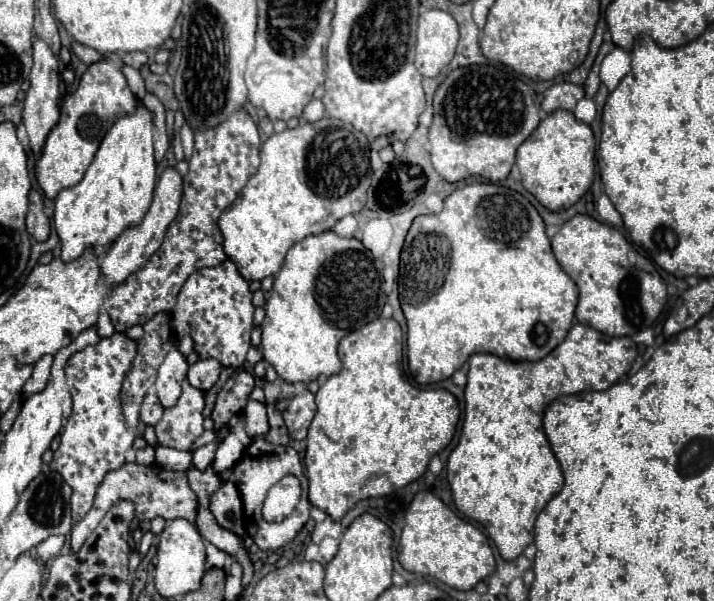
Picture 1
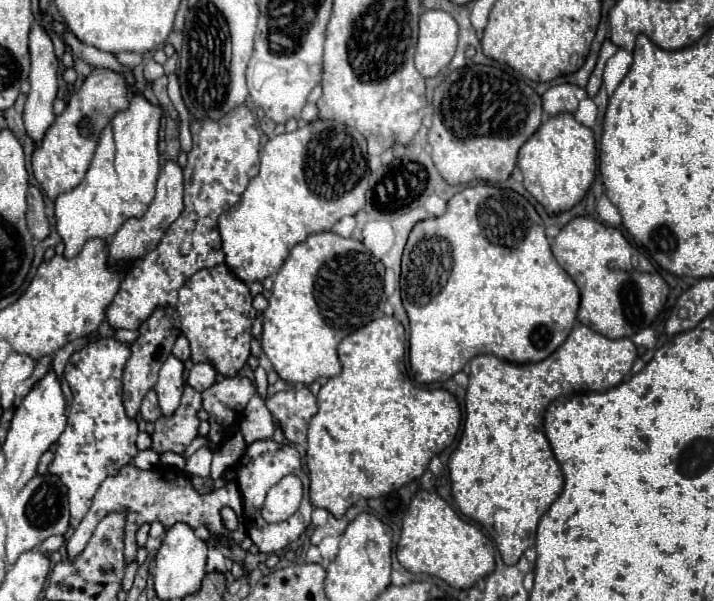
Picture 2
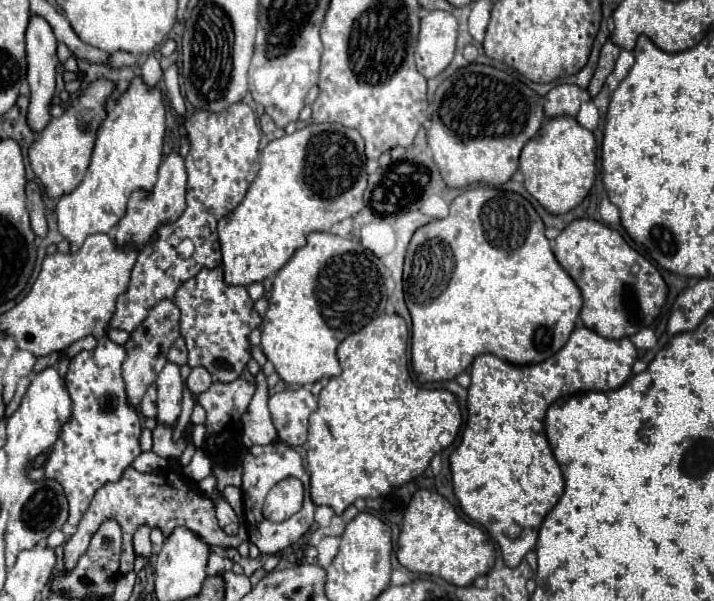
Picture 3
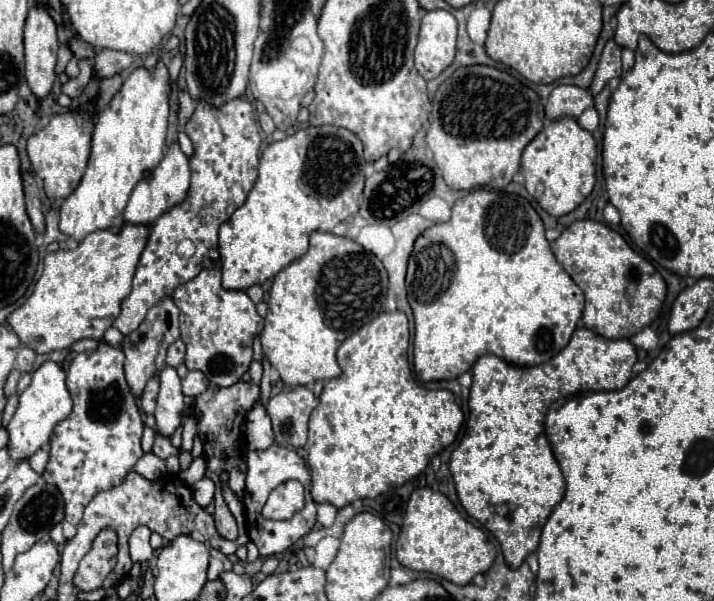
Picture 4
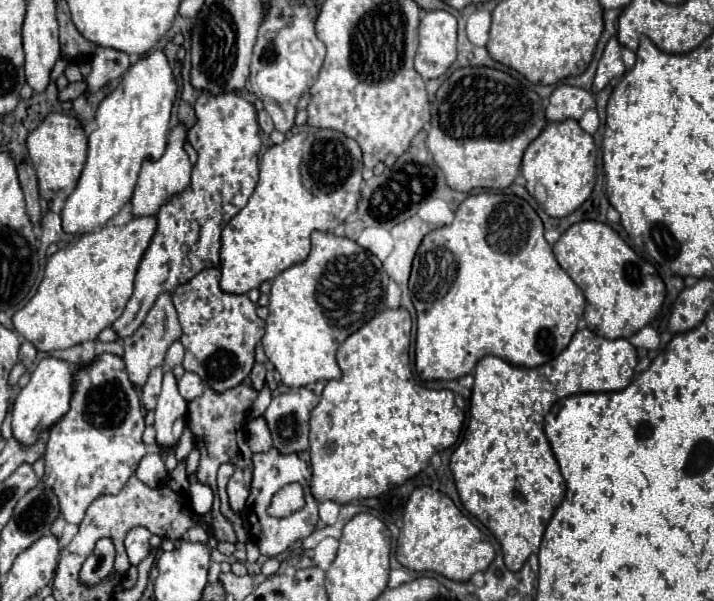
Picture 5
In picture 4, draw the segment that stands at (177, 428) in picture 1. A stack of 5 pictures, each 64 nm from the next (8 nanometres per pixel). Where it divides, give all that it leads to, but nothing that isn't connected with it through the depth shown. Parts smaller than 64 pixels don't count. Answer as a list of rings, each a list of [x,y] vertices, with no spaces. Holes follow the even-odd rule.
[[[156,434],[156,442],[154,442],[154,448],[152,448],[152,452],[156,454],[156,456],[160,456],[160,458],[168,458],[168,456],[178,456],[180,454],[180,450],[178,448],[174,448],[172,444],[170,444],[170,440],[168,438],[162,438],[162,436],[158,436]]]

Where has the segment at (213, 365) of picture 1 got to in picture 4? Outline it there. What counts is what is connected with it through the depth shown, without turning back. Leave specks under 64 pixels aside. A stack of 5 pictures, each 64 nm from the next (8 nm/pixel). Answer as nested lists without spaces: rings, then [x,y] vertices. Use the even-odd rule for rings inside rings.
[[[194,370],[194,372],[188,372],[186,378],[182,380],[182,392],[184,396],[190,396],[190,398],[196,398],[198,394],[202,394],[204,390],[208,388],[208,380],[202,372]]]

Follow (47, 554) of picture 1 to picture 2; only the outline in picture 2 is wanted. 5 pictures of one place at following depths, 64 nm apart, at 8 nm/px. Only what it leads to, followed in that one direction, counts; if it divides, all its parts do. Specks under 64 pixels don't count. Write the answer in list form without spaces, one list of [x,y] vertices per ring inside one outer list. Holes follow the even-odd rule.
[[[50,536],[50,538],[46,538],[46,540],[40,544],[40,550],[42,550],[44,554],[52,554],[52,552],[56,552],[62,544],[64,544],[64,536]]]

